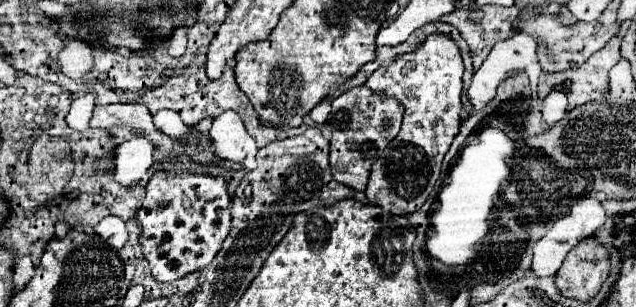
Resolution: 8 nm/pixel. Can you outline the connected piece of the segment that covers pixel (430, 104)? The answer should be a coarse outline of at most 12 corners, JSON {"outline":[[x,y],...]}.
{"outline":[[445,35],[367,87],[405,107],[367,199],[415,213],[461,125],[463,59]]}

